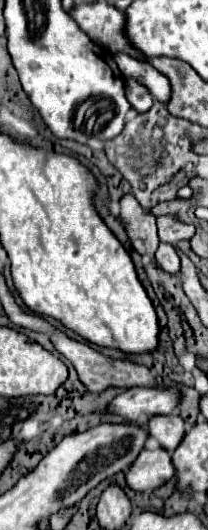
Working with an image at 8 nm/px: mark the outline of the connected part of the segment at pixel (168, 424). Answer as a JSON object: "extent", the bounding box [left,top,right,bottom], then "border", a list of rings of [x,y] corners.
{"extent":[150,415,186,453],"border":[[[160,415],[150,419],[150,435],[170,453],[182,443],[182,437],[186,435],[186,425],[182,417],[178,415]]]}

